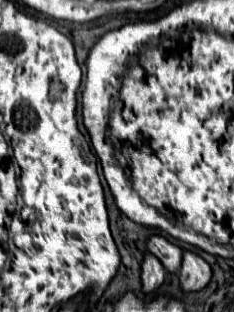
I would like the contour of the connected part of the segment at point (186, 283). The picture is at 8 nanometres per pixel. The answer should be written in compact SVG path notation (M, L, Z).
M184 252L180 268L180 288L182 292L198 292L210 282L210 266L194 252Z

